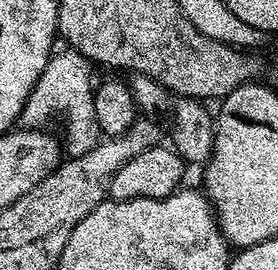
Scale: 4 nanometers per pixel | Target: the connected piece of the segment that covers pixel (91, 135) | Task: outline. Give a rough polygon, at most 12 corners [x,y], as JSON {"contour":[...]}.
{"contour":[[54,51],[21,107],[40,129],[62,116],[70,157],[102,135],[95,118],[94,65]]}

